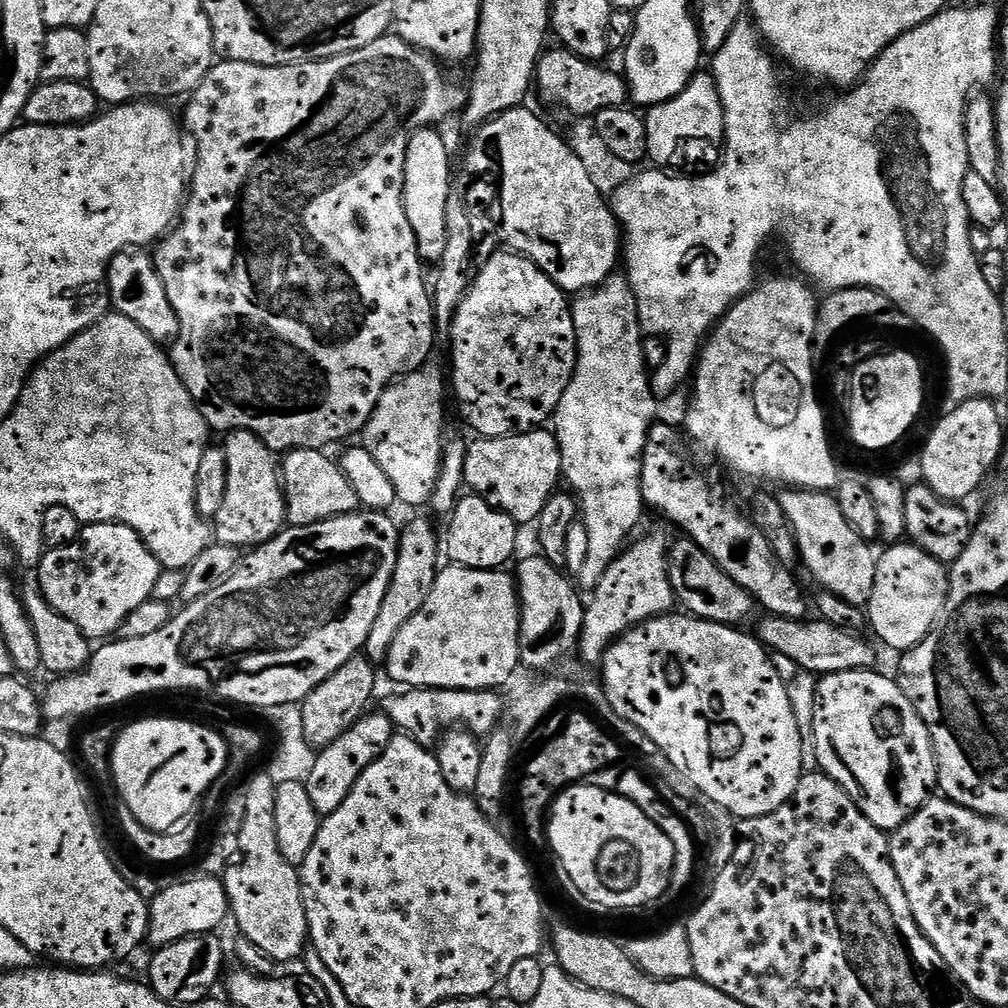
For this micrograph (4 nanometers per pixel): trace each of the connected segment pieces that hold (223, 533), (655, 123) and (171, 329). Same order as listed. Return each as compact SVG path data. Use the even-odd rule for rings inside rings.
M237 428L223 437L226 454L226 499L214 521L214 540L217 544L241 550L259 548L270 542L286 527L284 486L280 482L277 453L267 448L253 432Z
M696 73L682 94L676 95L674 99L668 100L666 103L651 105L644 117L647 126L648 160L656 163L653 165L662 168L672 166L676 168L674 170L704 175L712 171L714 165L720 162L724 149L725 112L721 95L718 94L717 82L711 73Z
M129 248L120 252L108 264L106 285L108 296L112 299L112 308L121 312L130 322L142 326L146 334L161 346L171 345L178 334L178 314L174 314L174 306L170 306L170 298L166 298L166 286L162 286L162 278L156 269L156 261L151 251L142 248Z

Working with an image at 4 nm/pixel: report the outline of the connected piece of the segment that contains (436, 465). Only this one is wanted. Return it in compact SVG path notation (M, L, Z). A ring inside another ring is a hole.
M433 366L419 368L407 376L391 383L385 388L382 398L376 404L374 414L368 419L368 425L362 433L362 446L370 450L374 462L382 466L382 471L390 477L394 485L394 494L401 505L408 508L420 508L429 503L434 494L434 486L440 473L440 458L444 455L444 392L446 396L446 376Z

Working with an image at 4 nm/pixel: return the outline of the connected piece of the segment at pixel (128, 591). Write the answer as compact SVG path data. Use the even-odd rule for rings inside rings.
M85 524L70 546L47 549L40 557L38 583L53 610L74 622L89 641L100 642L119 633L126 614L152 599L154 582L158 582L161 570L158 558L150 554L130 526Z

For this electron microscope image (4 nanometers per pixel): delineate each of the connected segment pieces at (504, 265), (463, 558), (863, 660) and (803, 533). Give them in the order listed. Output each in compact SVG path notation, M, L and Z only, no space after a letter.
M511 250L496 252L484 265L479 265L468 293L462 298L462 302L456 311L456 317L452 323L450 341L452 340L452 376L450 372L450 392L456 395L456 404L464 415L464 420L476 431L477 437L485 436L515 436L518 432L530 432L547 425L556 414L558 402L562 402L562 394L570 382L570 378L576 369L576 335L574 334L574 318L569 297L547 276L534 262L530 262L525 256L518 255Z
M461 495L448 522L446 556L453 564L461 564L467 568L500 570L516 552L516 531L518 531L516 521L511 520L505 512L499 512L497 508L487 504L480 496Z
M771 614L765 615L763 618L765 620L761 622L760 632L758 631L760 643L764 645L765 649L775 653L777 657L779 657L778 655L785 656L790 663L797 664L795 666L797 669L815 672L817 677L822 677L839 672L872 670L877 667L877 645L871 639L869 639L870 641L863 640L864 636L859 631L839 628L838 625L832 625L830 621L821 618L812 618L814 620L809 619L807 622Z
M784 490L779 493L782 510L796 531L796 541L800 547L800 560L808 567L808 572L817 580L819 587L833 592L847 603L867 605L874 590L877 553L872 553L873 545L863 540L850 526L846 514L838 506L835 495L828 492L807 490Z

